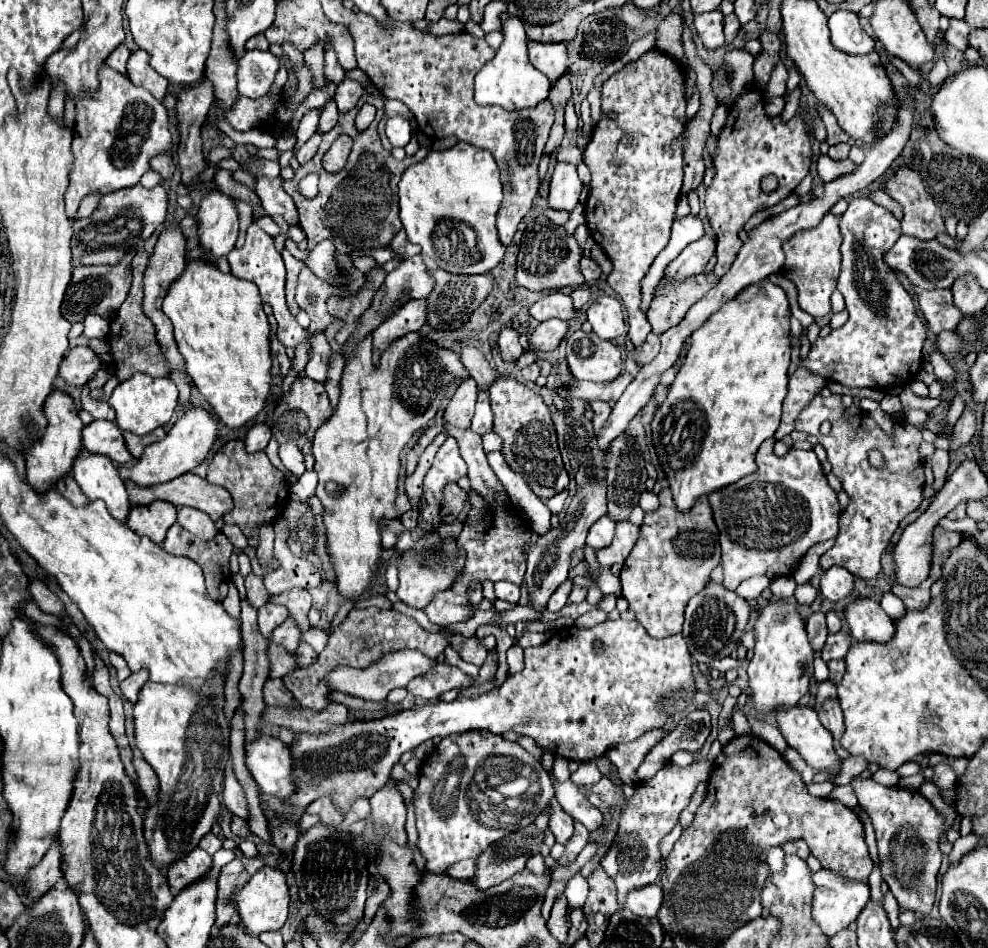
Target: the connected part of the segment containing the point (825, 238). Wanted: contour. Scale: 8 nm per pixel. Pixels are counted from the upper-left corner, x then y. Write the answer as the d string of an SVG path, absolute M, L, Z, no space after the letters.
M827 214L817 228L797 232L789 240L783 242L785 264L781 274L789 278L797 288L797 300L801 310L809 312L813 318L827 316L831 312L829 296L837 286L837 276L841 268L841 232L839 232L839 216Z

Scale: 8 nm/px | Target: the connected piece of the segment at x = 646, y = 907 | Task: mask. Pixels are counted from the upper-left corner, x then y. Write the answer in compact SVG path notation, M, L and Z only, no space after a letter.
M649 884L645 888L629 892L623 908L629 908L637 916L655 918L657 912L659 912L659 908L661 908L661 902L663 902L663 890L661 890L661 886Z

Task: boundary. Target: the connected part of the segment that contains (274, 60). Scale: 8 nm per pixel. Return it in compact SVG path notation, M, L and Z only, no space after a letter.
M269 50L245 52L239 60L239 70L237 70L239 92L247 98L265 96L275 80L277 70L279 70L279 58Z

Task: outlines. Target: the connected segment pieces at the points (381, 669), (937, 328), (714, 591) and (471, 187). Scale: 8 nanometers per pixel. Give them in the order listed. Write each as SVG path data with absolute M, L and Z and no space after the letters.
M397 650L397 652L389 652L385 656L381 656L379 662L359 670L359 668L335 668L329 676L327 676L327 684L331 684L331 688L337 688L339 692L363 698L363 700L385 700L387 694L393 688L403 688L409 684L409 680L413 680L415 676L423 676L429 672L429 668L435 668L437 660L427 658L425 654L421 654L419 650Z
M915 288L919 306L923 310L923 316L929 324L929 328L939 334L943 330L955 330L963 314L955 308L951 290L921 290Z
M709 582L705 590L693 596L687 604L683 636L689 644L691 656L701 664L709 664L711 660L725 658L733 654L733 650L737 650L747 622L749 622L749 604L743 598L739 598L735 592L721 588L721 584Z
M457 142L451 150L431 150L419 164L407 168L399 182L399 208L401 222L411 244L419 244L421 252L431 256L439 268L451 274L483 274L493 270L503 254L505 246L499 242L495 216L503 200L503 186L499 180L499 166L491 152L475 148L467 142Z

